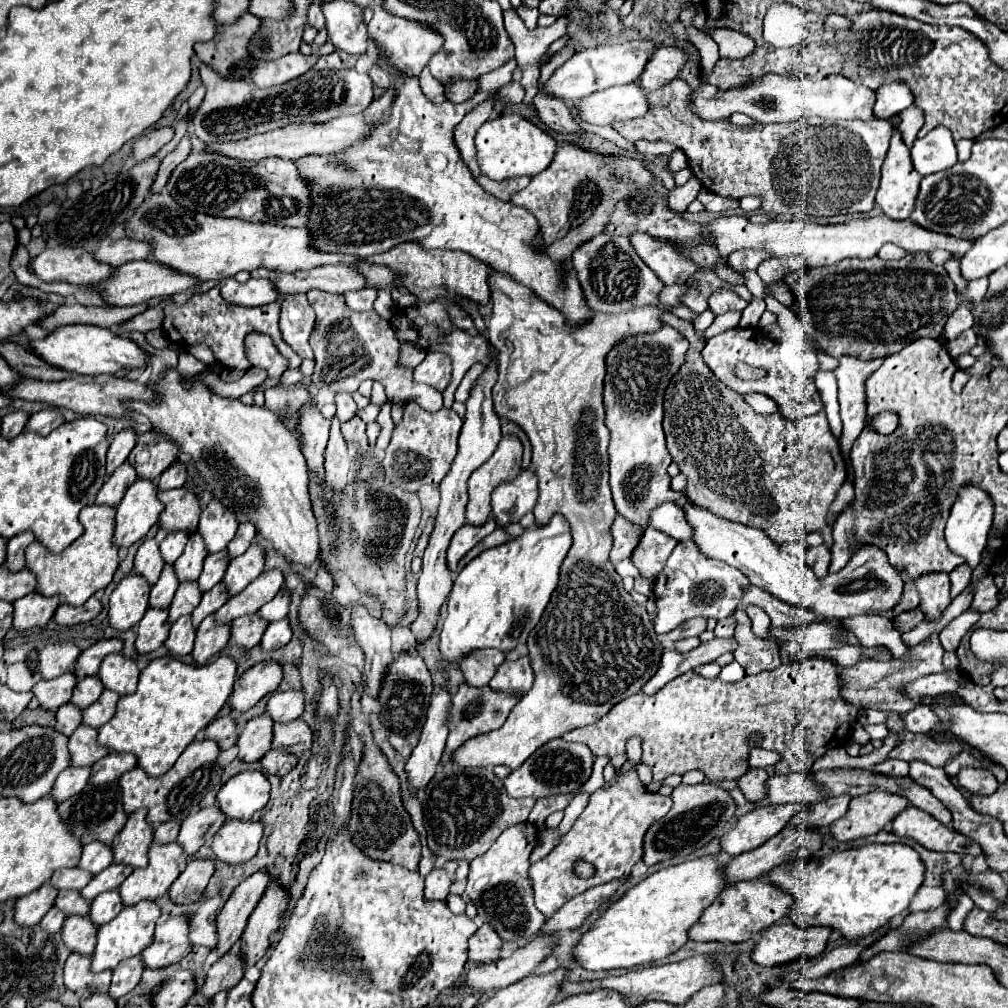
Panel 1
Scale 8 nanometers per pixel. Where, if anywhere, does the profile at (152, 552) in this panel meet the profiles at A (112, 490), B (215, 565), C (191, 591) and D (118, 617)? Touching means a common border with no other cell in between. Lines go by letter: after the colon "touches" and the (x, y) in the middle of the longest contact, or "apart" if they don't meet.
A: apart
B: apart
C: apart
D: touches (143, 576)

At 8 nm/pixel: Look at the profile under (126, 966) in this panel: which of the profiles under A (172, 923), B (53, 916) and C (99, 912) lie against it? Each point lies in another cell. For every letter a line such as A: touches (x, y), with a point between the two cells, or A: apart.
A: touches (142, 962)
B: apart
C: apart

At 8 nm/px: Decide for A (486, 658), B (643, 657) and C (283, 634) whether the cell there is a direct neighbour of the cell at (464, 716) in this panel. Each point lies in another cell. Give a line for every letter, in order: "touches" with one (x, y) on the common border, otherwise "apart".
A: touches (476, 687)
B: touches (488, 732)
C: apart

